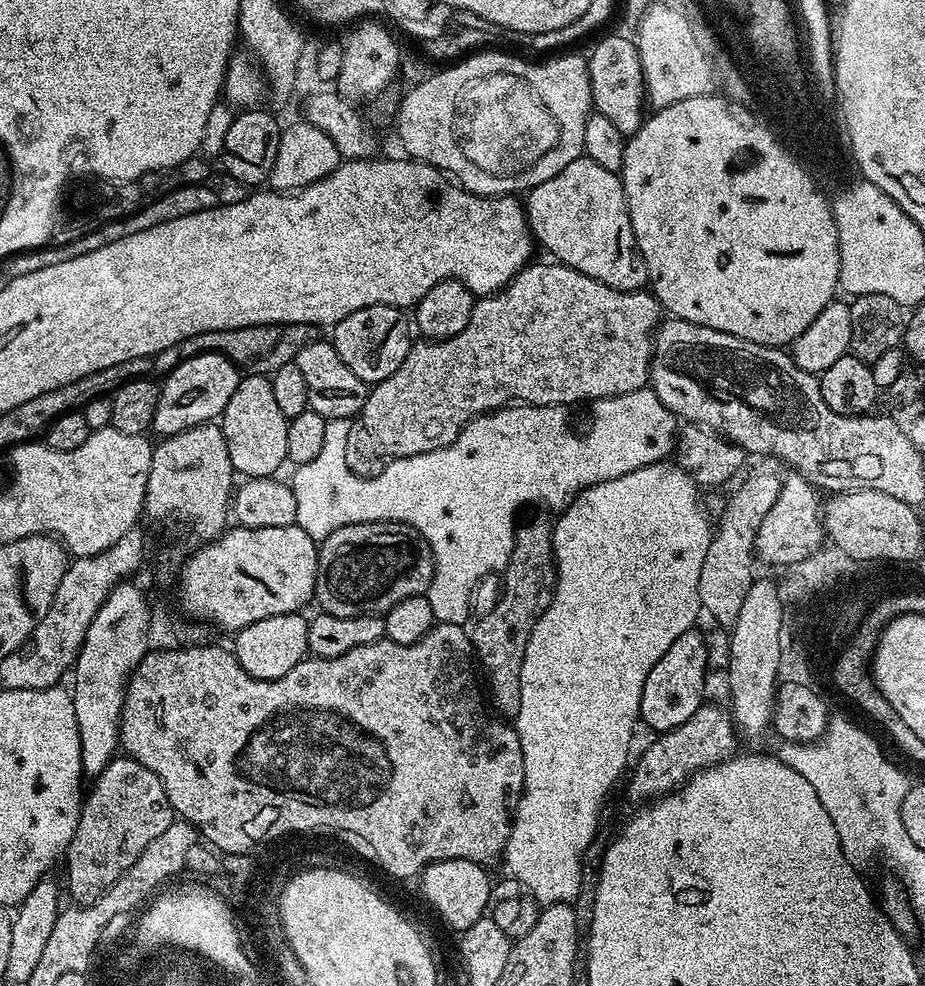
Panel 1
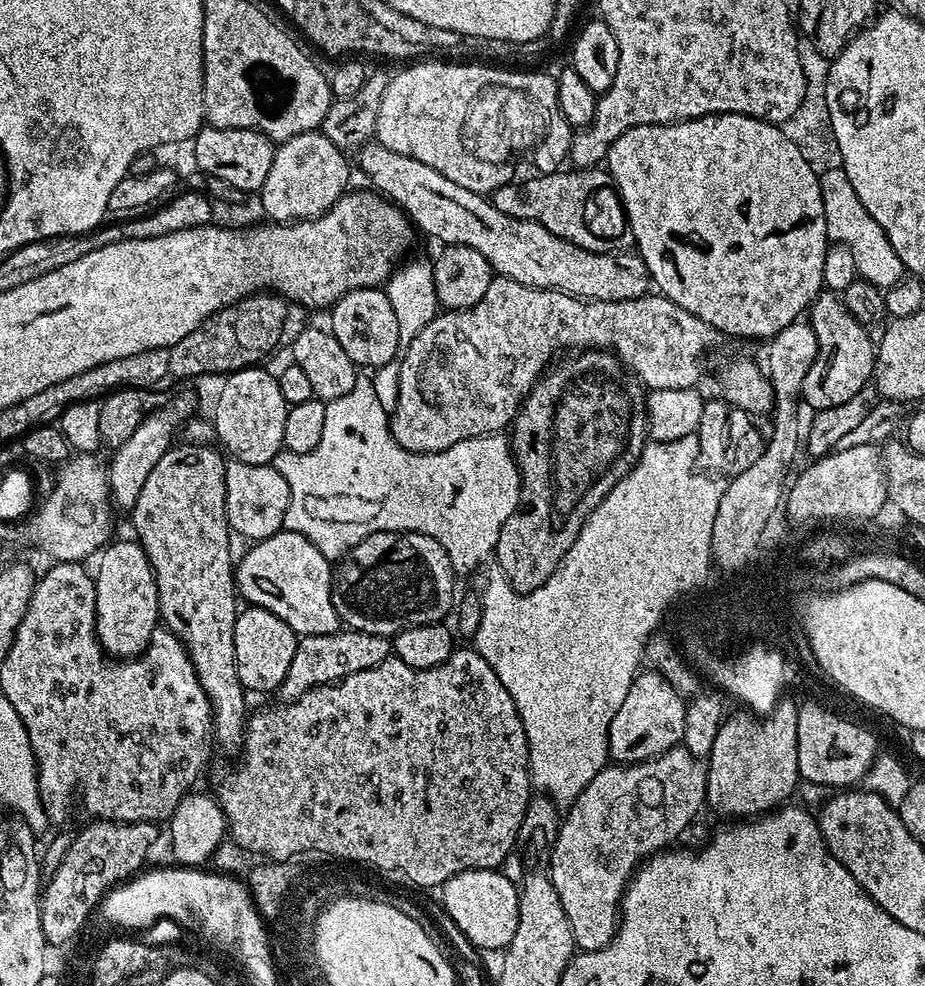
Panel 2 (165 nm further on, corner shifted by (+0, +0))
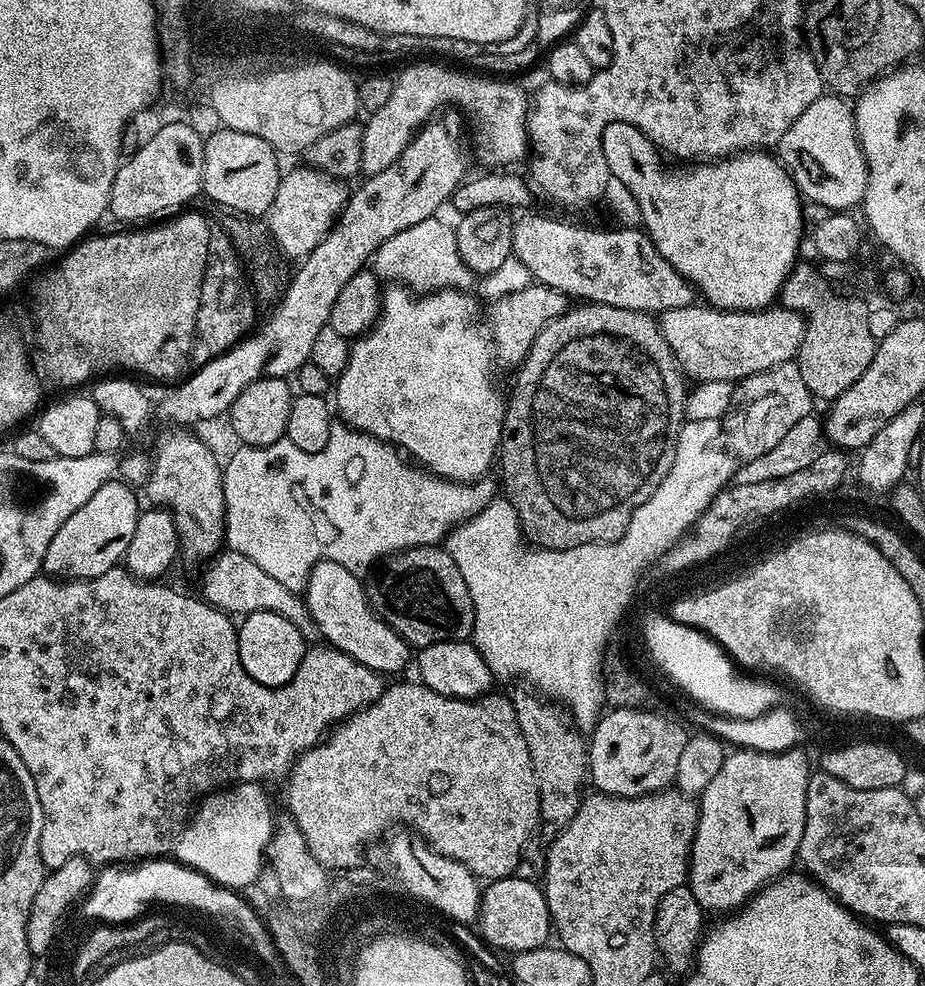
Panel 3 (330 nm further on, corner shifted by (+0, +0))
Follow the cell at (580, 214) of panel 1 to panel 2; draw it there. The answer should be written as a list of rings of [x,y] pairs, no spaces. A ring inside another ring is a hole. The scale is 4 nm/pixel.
[[[600,166],[564,171],[533,175],[533,180],[526,181],[521,188],[516,182],[503,184],[497,192],[491,193],[491,202],[494,206],[498,206],[498,210],[514,218],[533,220],[546,226],[550,234],[558,234],[558,238],[566,238],[566,242],[574,242],[574,246],[582,246],[582,250],[616,252],[617,249],[631,249],[634,241],[628,232],[619,235],[614,241],[598,236],[593,228],[589,228],[589,219],[594,211],[591,203],[595,192],[600,188],[613,187],[612,178],[607,171]]]

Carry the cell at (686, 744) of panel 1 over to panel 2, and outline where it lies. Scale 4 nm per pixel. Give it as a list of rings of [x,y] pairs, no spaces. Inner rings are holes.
[[[677,746],[666,754],[656,756],[652,760],[643,760],[641,764],[618,764],[604,767],[601,772],[594,774],[594,778],[584,787],[582,794],[573,800],[563,817],[560,830],[556,834],[556,843],[551,845],[552,873],[550,879],[554,890],[558,890],[558,898],[562,898],[562,910],[566,910],[566,918],[570,922],[570,930],[574,934],[574,942],[577,949],[593,952],[599,948],[605,948],[616,937],[616,925],[620,922],[620,899],[624,896],[624,889],[628,887],[628,881],[632,879],[632,873],[640,867],[641,863],[649,856],[663,852],[669,847],[671,840],[676,840],[688,828],[688,823],[700,812],[700,807],[705,807],[708,799],[708,766],[701,757],[695,756],[686,747]]]

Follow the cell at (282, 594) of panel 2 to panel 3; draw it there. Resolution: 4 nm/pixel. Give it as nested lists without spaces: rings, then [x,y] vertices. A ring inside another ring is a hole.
[[[319,560],[308,574],[308,582],[303,589],[302,595],[308,603],[310,614],[314,622],[320,628],[320,635],[331,647],[342,650],[350,654],[362,666],[370,666],[370,670],[381,674],[388,672],[400,672],[410,664],[410,645],[398,635],[396,631],[386,621],[377,616],[376,611],[368,605],[368,594],[365,585],[360,584],[360,580],[353,569],[342,566],[333,560]]]

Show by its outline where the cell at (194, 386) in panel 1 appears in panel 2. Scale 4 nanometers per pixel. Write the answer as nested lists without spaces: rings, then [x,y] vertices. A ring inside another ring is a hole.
[[[180,392],[173,400],[168,400],[157,412],[149,411],[128,442],[123,442],[111,453],[112,461],[107,461],[110,499],[117,509],[130,510],[142,494],[142,485],[154,466],[173,447],[172,435],[179,433],[188,420],[197,415],[196,400],[188,392]]]

